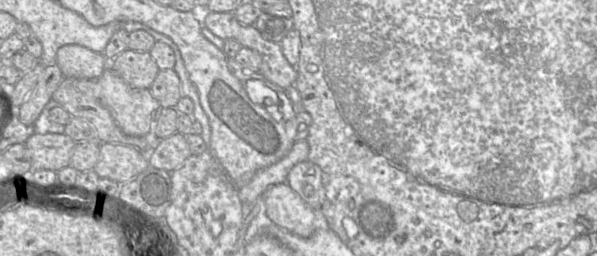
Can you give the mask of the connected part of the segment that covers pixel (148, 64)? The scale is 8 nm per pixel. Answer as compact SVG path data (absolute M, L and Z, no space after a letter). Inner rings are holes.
M126 49L113 60L108 60L108 68L118 73L130 85L149 89L159 68L149 52Z

